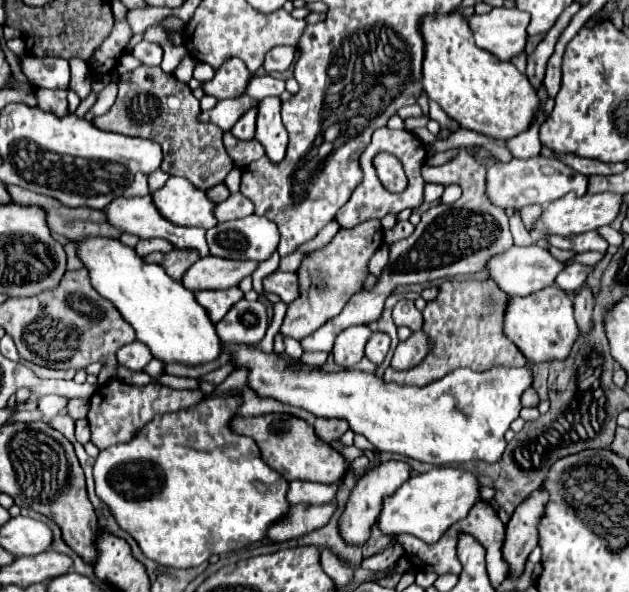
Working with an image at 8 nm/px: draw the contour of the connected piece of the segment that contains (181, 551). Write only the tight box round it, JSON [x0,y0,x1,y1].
[94,394,288,568]

